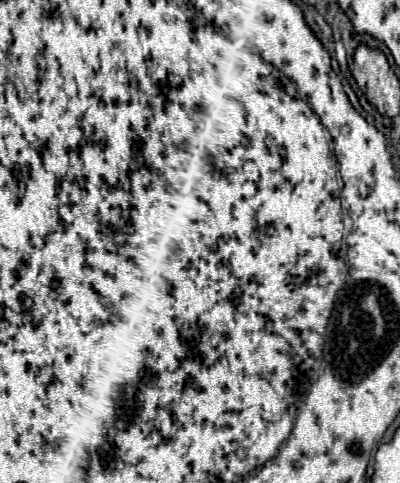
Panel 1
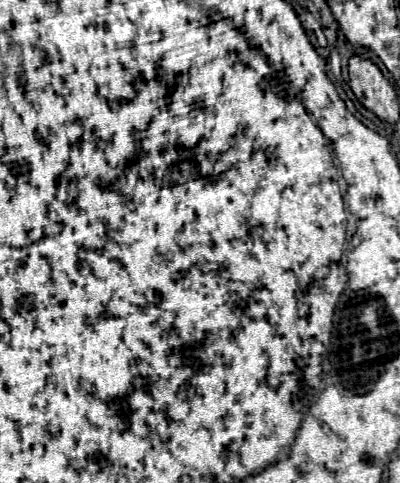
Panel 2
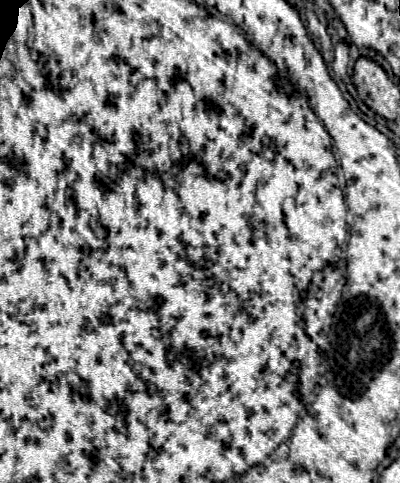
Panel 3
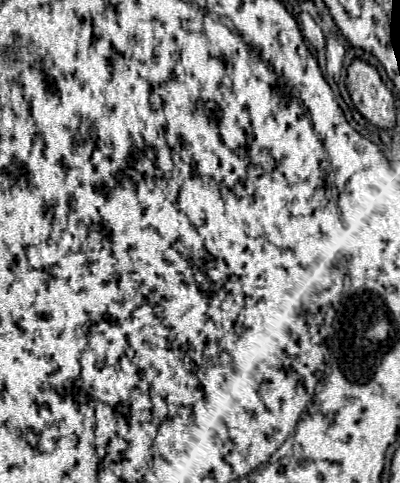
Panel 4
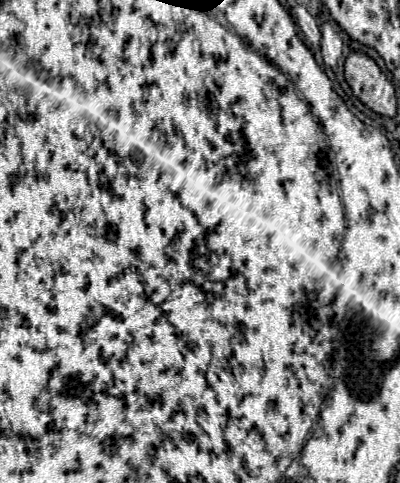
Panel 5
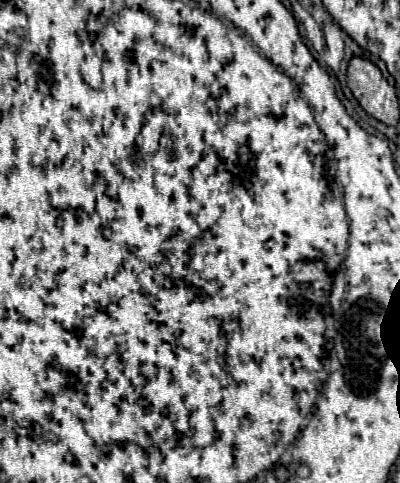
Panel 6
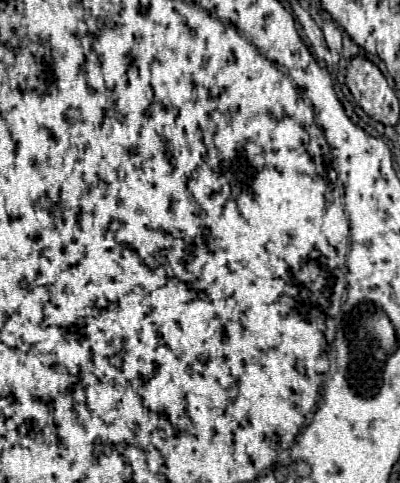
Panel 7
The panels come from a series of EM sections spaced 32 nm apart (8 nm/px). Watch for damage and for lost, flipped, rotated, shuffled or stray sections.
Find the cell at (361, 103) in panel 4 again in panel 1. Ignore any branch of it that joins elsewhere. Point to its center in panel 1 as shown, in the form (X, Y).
(372, 72)

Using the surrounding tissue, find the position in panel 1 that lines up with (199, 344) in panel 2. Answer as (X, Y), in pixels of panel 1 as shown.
(201, 337)

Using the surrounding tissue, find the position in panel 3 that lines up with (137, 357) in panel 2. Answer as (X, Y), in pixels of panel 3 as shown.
(136, 361)

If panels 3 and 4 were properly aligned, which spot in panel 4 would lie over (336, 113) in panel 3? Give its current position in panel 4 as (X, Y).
(330, 121)

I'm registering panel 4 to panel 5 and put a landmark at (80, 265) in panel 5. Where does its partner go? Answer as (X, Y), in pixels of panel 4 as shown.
(74, 271)

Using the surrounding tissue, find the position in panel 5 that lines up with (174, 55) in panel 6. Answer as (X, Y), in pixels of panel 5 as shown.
(166, 53)

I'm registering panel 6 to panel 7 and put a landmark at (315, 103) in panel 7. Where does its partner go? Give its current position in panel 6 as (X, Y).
(315, 103)

